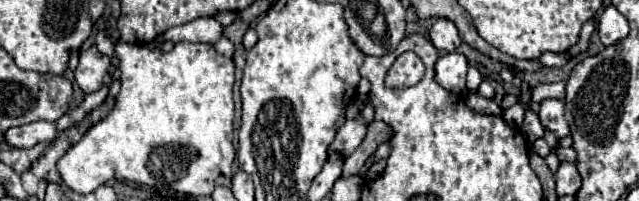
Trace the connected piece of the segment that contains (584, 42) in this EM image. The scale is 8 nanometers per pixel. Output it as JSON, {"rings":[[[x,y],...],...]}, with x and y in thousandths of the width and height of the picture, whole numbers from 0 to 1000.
{"rings":[[[923,95],[923,104],[914,124],[911,164],[908,164],[908,204],[905,204],[905,264],[911,264],[911,254],[917,254],[917,244],[920,244],[920,214],[923,214],[923,174],[926,174],[926,154],[930,154],[930,104]]]}

